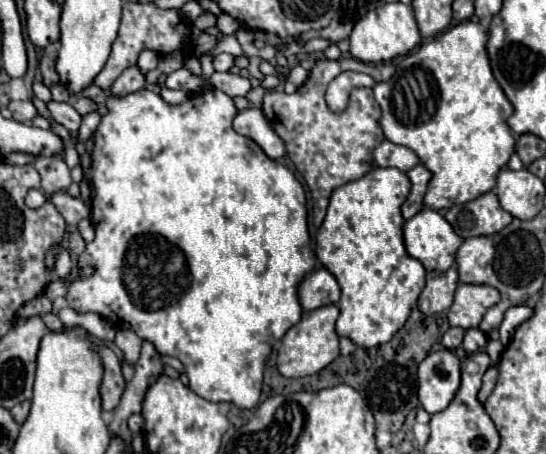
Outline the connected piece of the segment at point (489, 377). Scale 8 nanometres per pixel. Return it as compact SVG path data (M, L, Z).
M491 364L491 366L485 370L485 374L483 374L483 388L481 388L481 392L479 392L479 400L481 400L481 402L485 402L485 400L489 398L489 394L493 392L493 388L495 388L495 384L497 384L497 374L499 374L497 364Z

